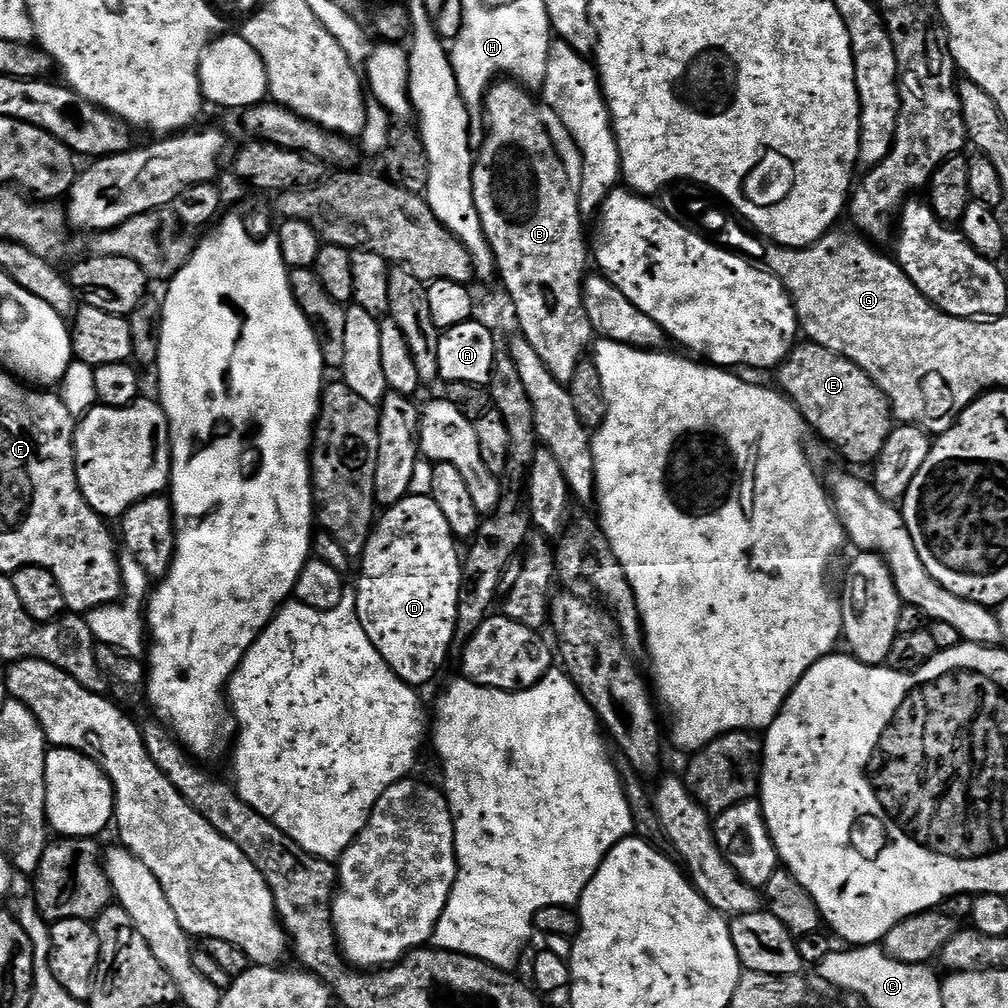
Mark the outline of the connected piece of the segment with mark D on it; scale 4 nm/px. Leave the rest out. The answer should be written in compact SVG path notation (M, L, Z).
M407 495L375 521L359 561L360 581L354 585L358 622L362 622L366 638L374 642L374 650L382 654L386 666L413 686L428 684L439 674L456 640L458 598L460 586L464 583L462 552L456 549L456 544L458 540L450 530L450 522L446 522L446 514L442 514L431 495Z

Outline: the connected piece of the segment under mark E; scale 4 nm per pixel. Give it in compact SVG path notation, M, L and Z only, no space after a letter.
M800 342L782 361L778 375L780 375L779 391L795 404L800 415L804 417L805 425L811 431L813 428L830 447L837 448L852 464L867 464L868 466L878 459L880 451L893 430L894 417L886 394L882 394L882 390L868 377L866 370L834 354L834 350L826 350L826 346Z

